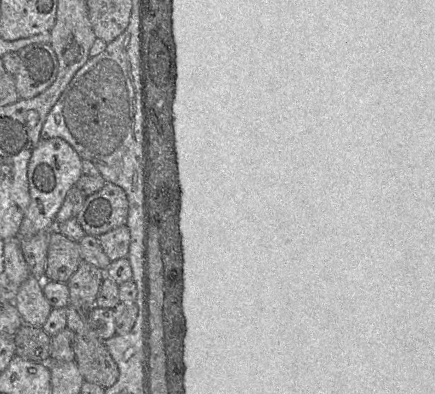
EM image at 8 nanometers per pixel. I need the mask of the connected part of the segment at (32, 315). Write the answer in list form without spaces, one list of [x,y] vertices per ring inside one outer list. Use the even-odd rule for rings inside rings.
[[[31,275],[17,289],[14,294],[14,303],[27,325],[42,327],[47,320],[52,306],[45,297],[43,278]]]

